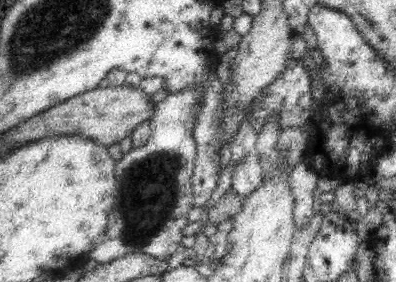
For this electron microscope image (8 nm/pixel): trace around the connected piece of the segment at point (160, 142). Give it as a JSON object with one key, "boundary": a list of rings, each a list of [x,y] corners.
{"boundary":[[[192,84],[186,89],[178,91],[178,93],[171,93],[168,97],[164,98],[163,101],[160,101],[155,107],[155,115],[151,118],[150,122],[150,136],[148,142],[144,143],[142,147],[132,148],[128,151],[127,154],[122,154],[122,158],[116,161],[115,173],[116,173],[116,189],[115,189],[115,204],[113,207],[112,213],[108,216],[107,231],[104,237],[104,241],[100,245],[96,246],[95,249],[92,249],[88,254],[88,258],[94,259],[99,264],[105,264],[111,262],[117,257],[122,257],[123,255],[128,255],[131,253],[142,252],[146,253],[156,259],[170,259],[170,256],[182,243],[184,235],[182,235],[183,230],[186,228],[188,221],[188,212],[194,206],[193,200],[193,181],[192,175],[195,167],[195,160],[197,157],[196,153],[196,143],[193,128],[195,127],[195,122],[197,121],[197,116],[203,108],[205,99],[205,91],[202,86],[198,84]]]}

